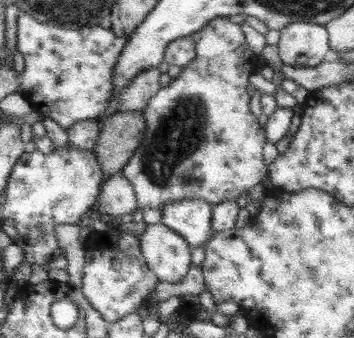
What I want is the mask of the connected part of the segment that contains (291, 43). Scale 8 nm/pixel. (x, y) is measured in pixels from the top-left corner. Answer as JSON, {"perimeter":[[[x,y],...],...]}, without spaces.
{"perimeter":[[[312,22],[291,23],[279,31],[276,45],[283,64],[293,68],[316,66],[329,50],[324,25]]]}

